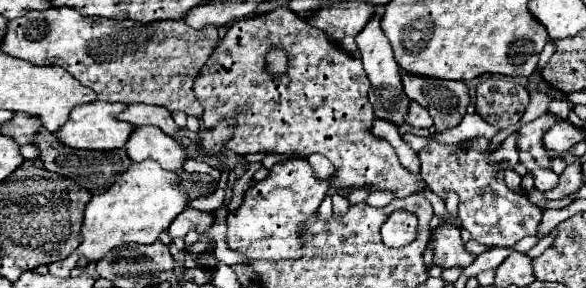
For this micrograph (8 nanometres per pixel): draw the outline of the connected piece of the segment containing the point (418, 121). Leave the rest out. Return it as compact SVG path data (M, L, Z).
M411 102L409 114L407 114L407 122L411 126L415 126L415 128L431 128L433 126L433 120L431 120L429 112L423 106L415 104L415 102Z

